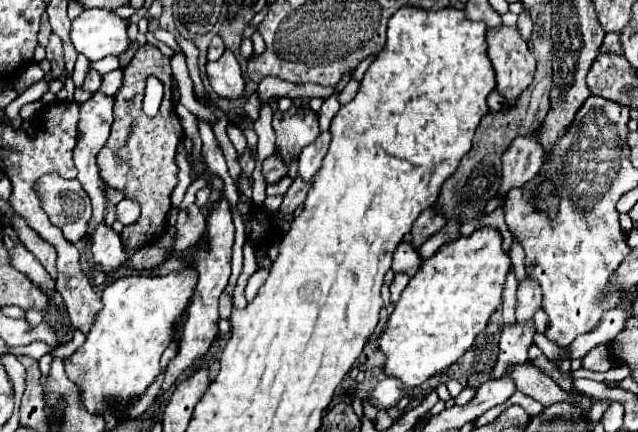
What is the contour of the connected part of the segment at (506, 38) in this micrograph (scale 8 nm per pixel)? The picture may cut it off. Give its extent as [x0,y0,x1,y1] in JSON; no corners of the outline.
[487,25,535,105]

